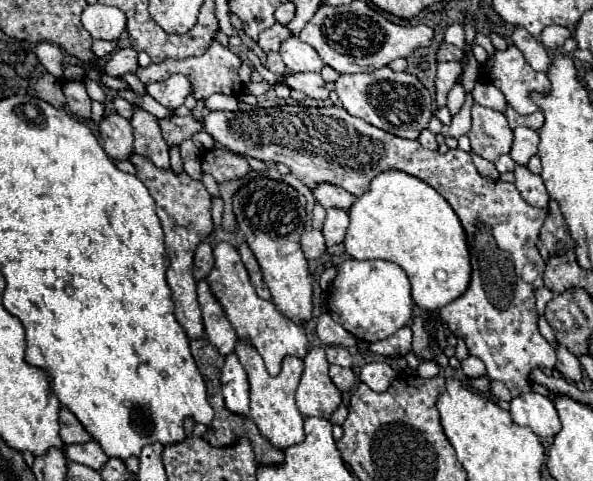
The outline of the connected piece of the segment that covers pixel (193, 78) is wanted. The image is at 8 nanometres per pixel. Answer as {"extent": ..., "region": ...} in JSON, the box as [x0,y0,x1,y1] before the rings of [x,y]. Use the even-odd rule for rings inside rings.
{"extent":[136,41,242,101],"region":[[[212,41],[212,45],[208,47],[208,51],[202,57],[188,57],[188,59],[180,59],[180,61],[166,59],[162,63],[152,63],[146,69],[138,69],[136,75],[138,75],[138,79],[144,85],[148,85],[148,83],[154,83],[154,81],[164,81],[164,79],[168,79],[174,73],[182,73],[192,83],[192,97],[198,99],[198,101],[202,101],[202,99],[210,97],[212,93],[236,95],[242,89],[242,81],[238,77],[240,65],[242,65],[242,59],[236,53],[232,53],[228,47],[222,47],[220,43]]]}

